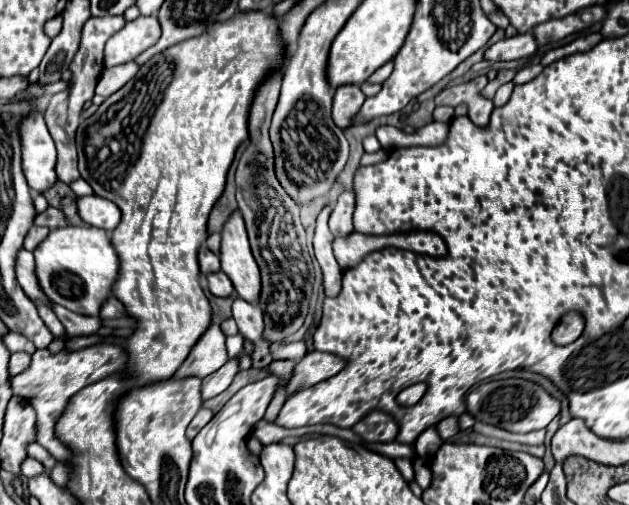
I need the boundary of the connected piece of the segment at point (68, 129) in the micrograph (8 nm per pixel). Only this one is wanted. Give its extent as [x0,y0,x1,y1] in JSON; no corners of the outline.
[46,16,126,184]

